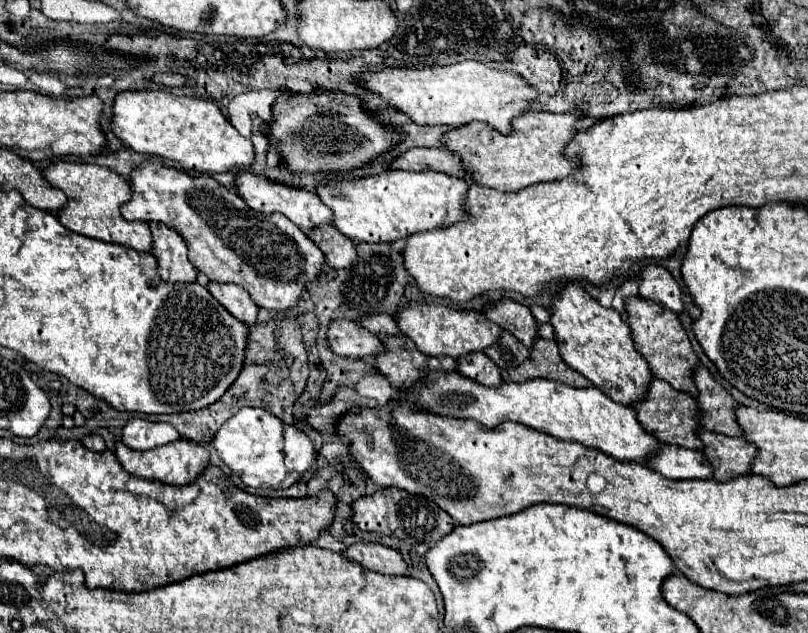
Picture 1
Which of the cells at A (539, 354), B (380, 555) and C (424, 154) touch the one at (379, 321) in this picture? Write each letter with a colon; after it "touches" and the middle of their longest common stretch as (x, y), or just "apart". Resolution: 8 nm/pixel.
A: apart
B: apart
C: apart

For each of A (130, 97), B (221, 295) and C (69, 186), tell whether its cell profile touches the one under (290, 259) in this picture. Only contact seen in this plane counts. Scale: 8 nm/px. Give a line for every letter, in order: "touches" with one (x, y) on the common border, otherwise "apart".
A: touches (201, 173)
B: touches (239, 286)
C: touches (124, 202)

